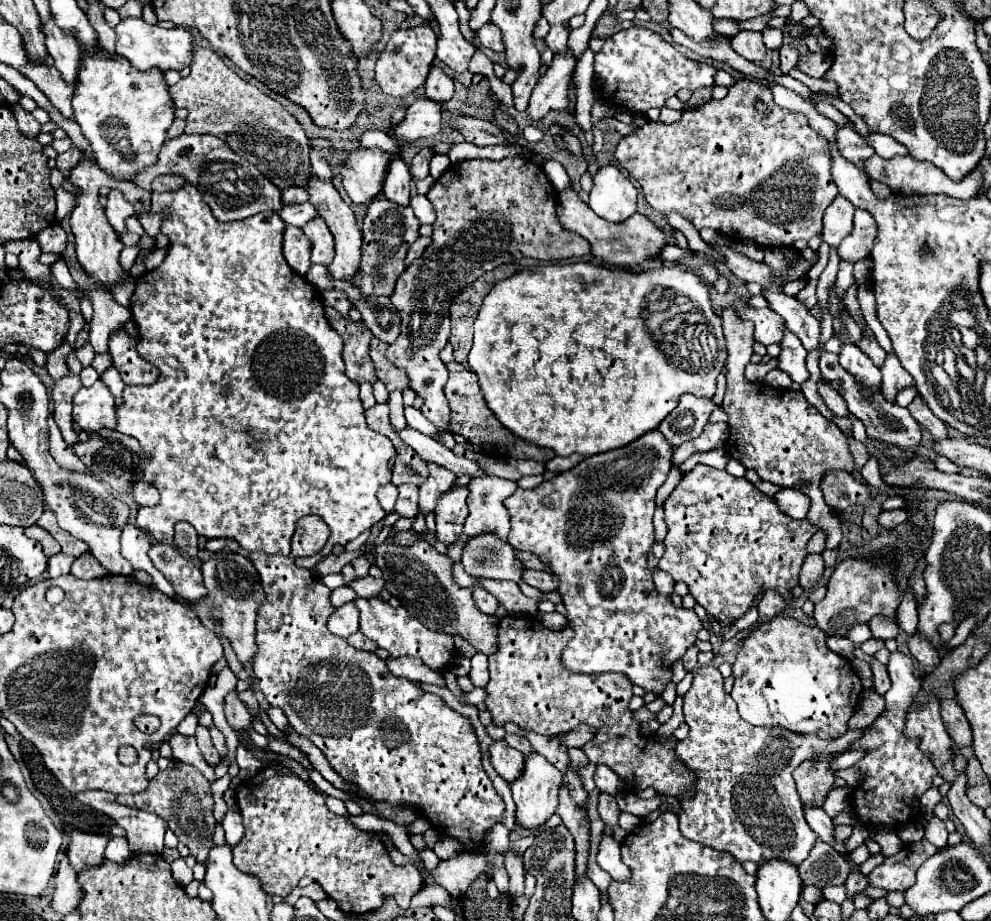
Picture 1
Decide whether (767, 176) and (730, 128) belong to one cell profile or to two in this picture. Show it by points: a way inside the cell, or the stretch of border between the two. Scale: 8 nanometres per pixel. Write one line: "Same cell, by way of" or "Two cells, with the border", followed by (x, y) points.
Same cell, by way of (767, 142)

